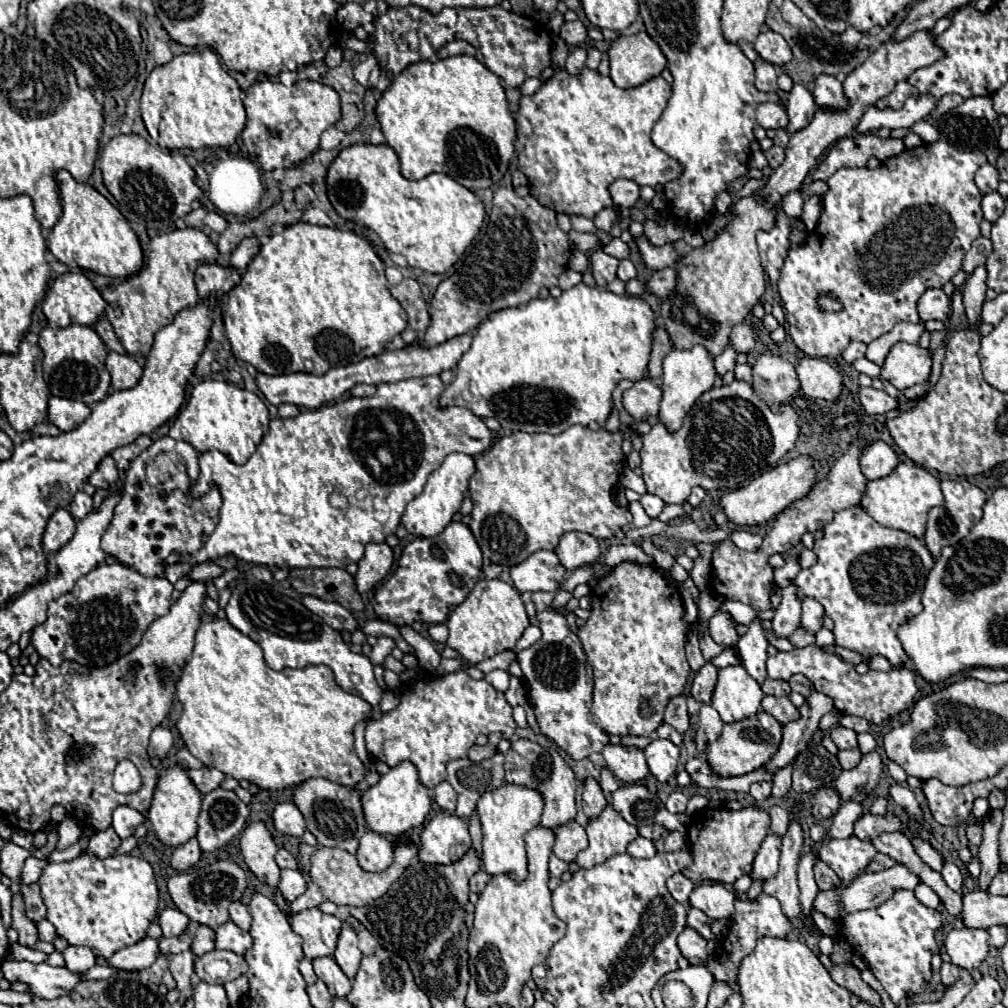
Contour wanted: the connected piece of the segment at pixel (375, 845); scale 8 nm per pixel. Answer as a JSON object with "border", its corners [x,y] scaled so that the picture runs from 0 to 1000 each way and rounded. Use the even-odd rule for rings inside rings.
{"border":[[[362,825],[354,843],[356,859],[362,865],[380,865],[390,855],[390,837],[382,829],[374,829],[372,825]]]}

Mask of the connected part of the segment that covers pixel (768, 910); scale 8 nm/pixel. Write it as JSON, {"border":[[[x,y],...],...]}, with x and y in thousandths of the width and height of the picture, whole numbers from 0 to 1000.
{"border":[[[755,887],[749,895],[729,893],[729,909],[727,909],[727,913],[723,917],[723,923],[721,923],[719,931],[713,933],[711,948],[701,954],[701,962],[707,966],[707,970],[711,974],[721,974],[721,976],[729,978],[731,976],[731,960],[733,960],[735,952],[749,942],[749,935],[755,929],[779,931],[783,925],[785,925],[785,913],[777,907],[777,901],[775,901],[771,891]]]}

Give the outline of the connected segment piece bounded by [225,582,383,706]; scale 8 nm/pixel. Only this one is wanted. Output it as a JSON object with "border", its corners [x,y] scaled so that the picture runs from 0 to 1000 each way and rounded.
{"border":[[[239,577],[233,581],[223,609],[229,621],[239,629],[251,633],[263,649],[263,659],[269,665],[281,663],[303,663],[309,659],[322,659],[330,665],[332,677],[346,688],[354,688],[368,700],[374,700],[380,685],[370,671],[370,659],[364,651],[350,649],[346,639],[340,637],[336,627],[330,627],[314,609],[307,607],[295,593],[267,585],[251,577]]]}

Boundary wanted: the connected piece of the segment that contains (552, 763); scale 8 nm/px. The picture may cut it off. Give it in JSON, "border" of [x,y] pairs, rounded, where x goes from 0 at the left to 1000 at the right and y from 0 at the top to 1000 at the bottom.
{"border":[[[513,734],[507,736],[505,746],[501,748],[501,776],[505,778],[515,778],[533,784],[539,790],[541,802],[537,810],[537,819],[551,823],[566,813],[570,813],[572,802],[570,802],[570,782],[572,774],[568,764],[561,758],[561,754],[549,744],[549,742],[539,742],[527,734]]]}

